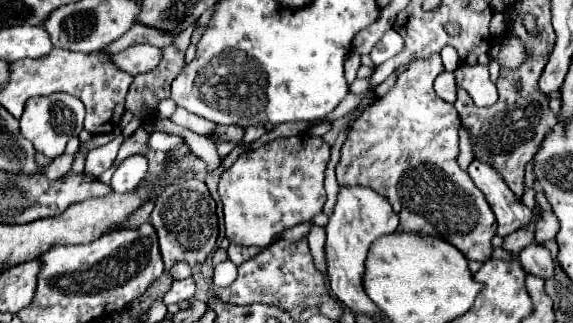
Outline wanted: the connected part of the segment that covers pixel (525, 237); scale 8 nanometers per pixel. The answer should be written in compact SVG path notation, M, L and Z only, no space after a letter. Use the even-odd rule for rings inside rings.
M531 224L529 228L523 228L523 230L517 230L517 232L509 234L509 236L505 236L501 248L503 248L505 252L513 254L513 256L519 256L519 252L521 252L525 246L529 246L531 242L533 242L533 224Z

